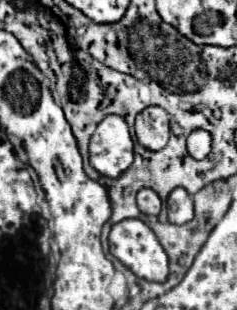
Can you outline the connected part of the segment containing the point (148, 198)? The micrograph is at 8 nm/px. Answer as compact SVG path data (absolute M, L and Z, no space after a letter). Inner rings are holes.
M141 189L137 193L137 207L145 213L145 215L159 215L161 211L161 199L153 189Z

